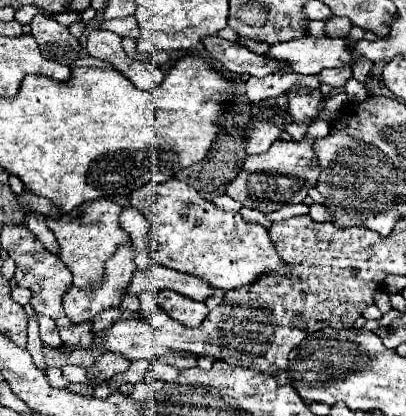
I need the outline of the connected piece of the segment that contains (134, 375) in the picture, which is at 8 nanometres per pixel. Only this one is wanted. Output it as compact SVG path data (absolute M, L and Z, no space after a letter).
M138 359L130 365L128 371L120 373L120 379L124 379L124 383L138 383L144 379L144 371L148 371L152 367L152 359Z

